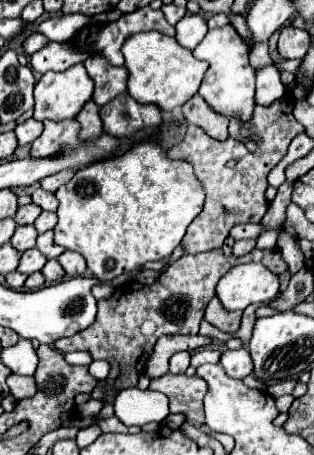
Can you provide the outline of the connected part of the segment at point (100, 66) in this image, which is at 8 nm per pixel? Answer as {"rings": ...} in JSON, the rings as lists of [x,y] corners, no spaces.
{"rings":[[[91,54],[85,60],[85,68],[89,72],[89,76],[95,82],[95,92],[93,92],[93,100],[103,106],[107,102],[111,102],[115,96],[119,96],[121,92],[125,92],[127,88],[127,68],[121,66],[111,66],[107,62],[107,58],[103,54]]]}

